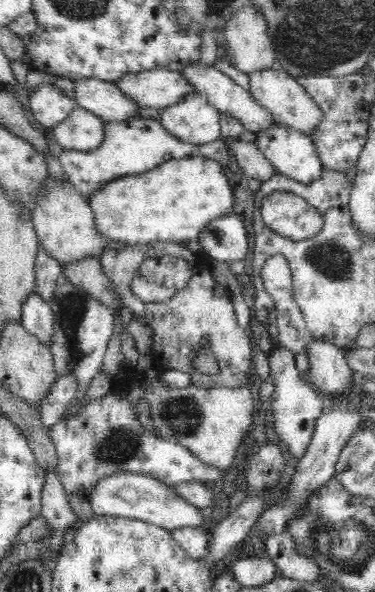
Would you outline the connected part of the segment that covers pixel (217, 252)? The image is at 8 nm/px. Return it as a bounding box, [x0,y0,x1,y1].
[198,212,248,262]

